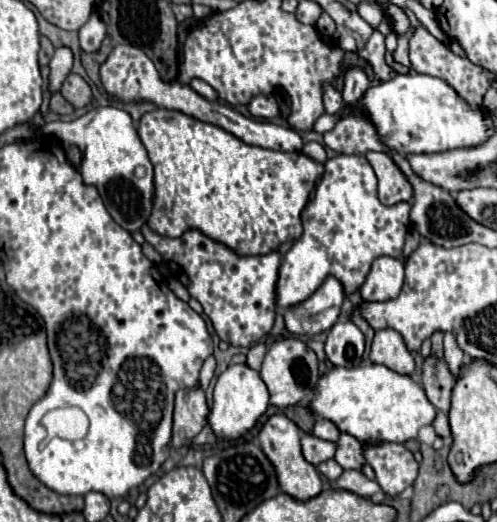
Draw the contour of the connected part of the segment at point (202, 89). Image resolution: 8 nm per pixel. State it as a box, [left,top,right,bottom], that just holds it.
[190,78,218,100]

